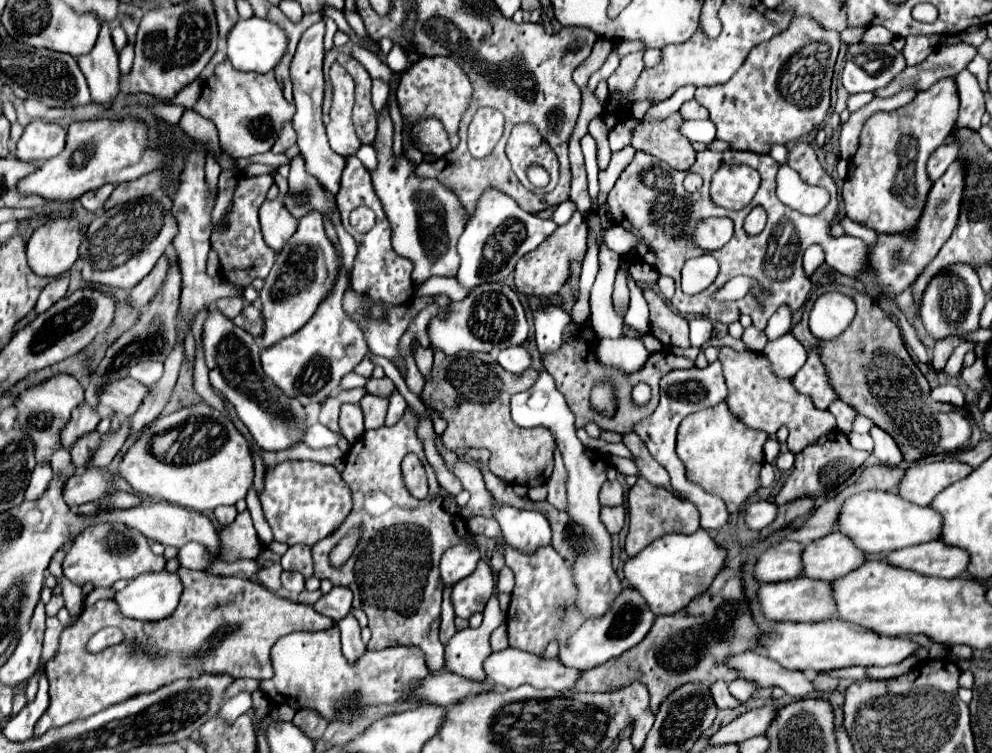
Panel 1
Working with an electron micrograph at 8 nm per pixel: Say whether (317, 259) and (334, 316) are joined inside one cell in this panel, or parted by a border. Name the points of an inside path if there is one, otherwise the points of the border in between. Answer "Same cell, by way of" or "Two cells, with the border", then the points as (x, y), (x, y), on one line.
Two cells, with the border (307, 322), (312, 318), (323, 298), (330, 292), (333, 282), (337, 277), (337, 270), (339, 270), (338, 252), (327, 234)

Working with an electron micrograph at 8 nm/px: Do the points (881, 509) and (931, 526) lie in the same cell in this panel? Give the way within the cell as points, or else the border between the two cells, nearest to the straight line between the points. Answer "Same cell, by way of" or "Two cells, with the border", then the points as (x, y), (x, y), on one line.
Same cell, by way of (906, 518)

